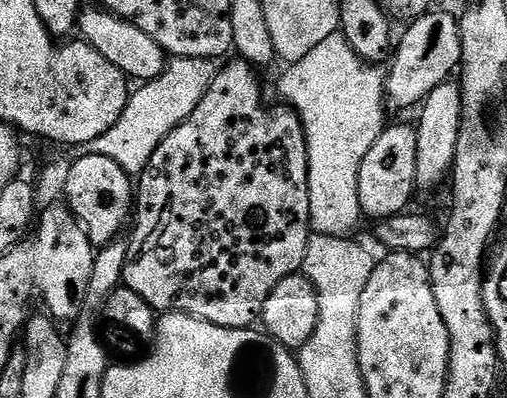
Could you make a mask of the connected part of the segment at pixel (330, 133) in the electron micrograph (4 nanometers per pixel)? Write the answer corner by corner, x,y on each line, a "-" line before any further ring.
341,32
321,40
317,47
304,57
292,63
279,80
277,90
284,103
299,114
305,128
307,167
309,168
309,204
312,233
350,237
363,218
360,208
360,170
370,148
386,129
386,71
375,64
364,63
356,56

